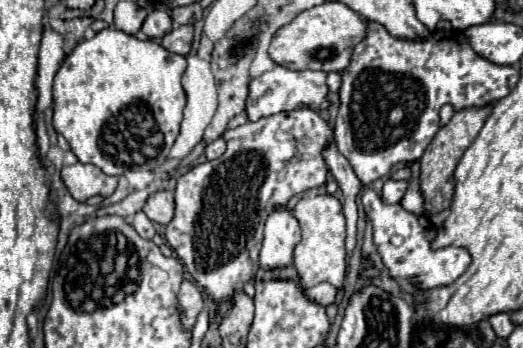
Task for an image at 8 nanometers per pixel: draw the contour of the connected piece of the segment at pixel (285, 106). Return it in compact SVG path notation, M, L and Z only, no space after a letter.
M274 66L272 70L264 72L262 76L254 78L248 86L248 100L246 100L246 114L250 122L256 122L260 118L278 114L278 112L290 112L298 108L312 108L316 112L324 112L332 106L328 98L328 86L326 86L326 74L316 70L288 70L284 66Z

